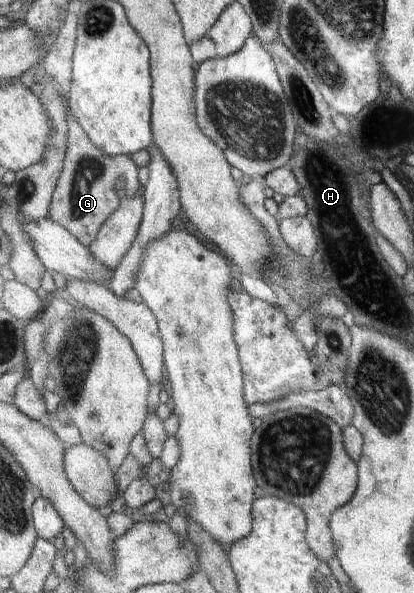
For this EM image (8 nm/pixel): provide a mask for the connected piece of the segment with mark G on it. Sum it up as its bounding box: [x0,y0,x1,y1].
[51,109,140,246]

